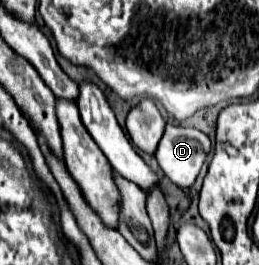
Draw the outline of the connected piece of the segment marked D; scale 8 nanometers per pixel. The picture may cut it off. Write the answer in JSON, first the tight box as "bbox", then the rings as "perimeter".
{"bbox":[156,123,210,187],"perimeter":[[[168,123],[156,149],[156,159],[172,183],[190,187],[200,173],[210,147],[210,139],[202,131]]]}

